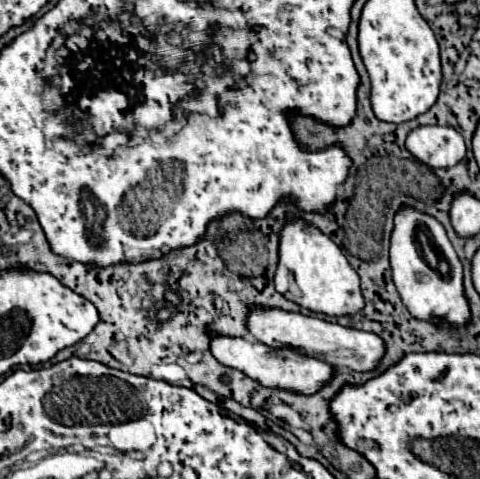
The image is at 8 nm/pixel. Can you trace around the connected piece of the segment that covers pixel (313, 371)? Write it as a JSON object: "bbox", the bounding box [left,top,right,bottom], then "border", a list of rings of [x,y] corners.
{"bbox":[206,330,334,394],"border":[[[208,330],[206,334],[210,338],[210,352],[220,364],[236,368],[236,370],[244,372],[246,376],[250,376],[270,388],[286,388],[286,390],[294,390],[300,394],[314,394],[314,390],[320,390],[334,374],[330,364],[310,358],[310,356],[304,356],[304,354],[296,352],[294,348],[272,348],[272,346],[260,344],[260,342],[250,342],[246,338],[224,336],[214,330]]]}

